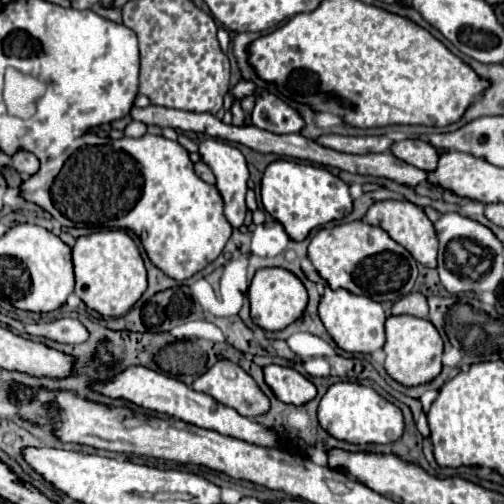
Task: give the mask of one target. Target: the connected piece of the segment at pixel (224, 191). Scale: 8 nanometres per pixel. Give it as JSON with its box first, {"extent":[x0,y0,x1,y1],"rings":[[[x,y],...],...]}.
{"extent":[198,138,248,228],"rings":[[[208,138],[198,148],[200,158],[212,168],[216,176],[216,188],[224,200],[224,216],[232,228],[240,228],[246,216],[246,182],[248,166],[242,152],[230,144]]]}

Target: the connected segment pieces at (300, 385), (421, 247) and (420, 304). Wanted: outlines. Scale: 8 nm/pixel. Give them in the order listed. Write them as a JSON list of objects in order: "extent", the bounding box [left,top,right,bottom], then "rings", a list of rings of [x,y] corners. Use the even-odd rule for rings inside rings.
[{"extent":[264,366,316,406],"rings":[[[266,366],[264,380],[272,388],[278,400],[294,406],[302,406],[316,396],[316,386],[300,372],[284,366]]]},{"extent":[366,200,438,268],"rings":[[[384,200],[370,206],[366,214],[366,222],[372,226],[380,226],[394,242],[404,246],[416,262],[420,262],[426,268],[436,268],[436,254],[438,254],[438,238],[432,222],[426,218],[422,208],[406,202],[406,200]]]},{"extent":[392,292,428,318],"rings":[[[420,292],[406,294],[404,298],[400,298],[400,300],[396,300],[392,304],[392,314],[394,316],[398,316],[398,314],[412,314],[412,316],[418,316],[418,318],[426,318],[428,316],[426,296],[420,294]]]}]

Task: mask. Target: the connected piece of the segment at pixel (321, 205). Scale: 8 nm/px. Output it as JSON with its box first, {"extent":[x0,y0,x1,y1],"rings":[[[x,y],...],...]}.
{"extent":[260,162,352,240],"rings":[[[272,162],[262,176],[260,196],[264,210],[284,226],[286,234],[292,240],[304,240],[314,228],[334,220],[342,220],[352,212],[352,196],[348,192],[348,184],[342,182],[338,176],[330,174],[326,168],[304,162]]]}

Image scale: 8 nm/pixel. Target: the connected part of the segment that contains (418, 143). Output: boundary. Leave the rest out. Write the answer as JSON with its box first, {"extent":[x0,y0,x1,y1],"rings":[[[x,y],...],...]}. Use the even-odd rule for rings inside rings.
{"extent":[390,138,438,172],"rings":[[[406,138],[400,142],[392,142],[390,150],[400,160],[404,160],[404,162],[408,162],[424,172],[434,170],[436,162],[438,162],[436,148],[424,140],[418,140],[418,138]]]}

